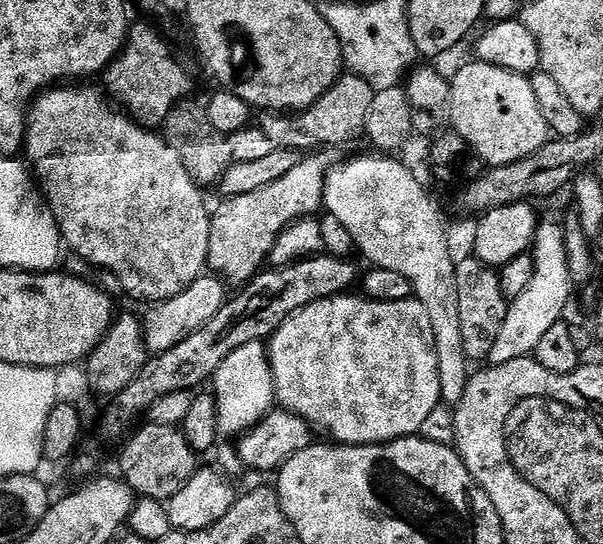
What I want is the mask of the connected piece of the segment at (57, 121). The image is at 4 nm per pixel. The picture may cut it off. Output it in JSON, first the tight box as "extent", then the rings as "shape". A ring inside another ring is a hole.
{"extent":[23,83,212,305],"shape":[[[67,83],[62,87],[51,87],[31,102],[27,115],[27,133],[23,137],[25,154],[27,153],[26,164],[37,178],[38,188],[57,219],[59,231],[63,234],[64,246],[68,250],[71,248],[81,260],[88,261],[99,269],[108,269],[119,280],[120,287],[135,301],[145,301],[145,304],[152,305],[165,299],[173,299],[173,295],[181,295],[185,287],[193,284],[198,277],[204,276],[205,268],[208,266],[212,214],[207,213],[205,209],[204,190],[196,185],[193,179],[189,179],[185,167],[181,167],[177,155],[167,146],[166,140],[158,132],[138,125],[127,116],[126,112],[120,111],[108,100],[102,88],[94,89],[91,85],[94,84]]]}

